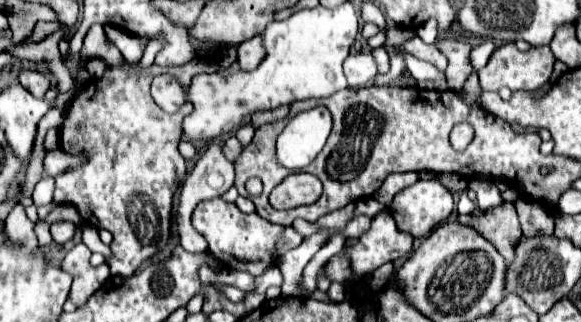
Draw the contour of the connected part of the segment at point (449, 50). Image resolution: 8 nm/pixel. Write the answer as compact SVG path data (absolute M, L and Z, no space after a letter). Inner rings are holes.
M439 39L435 45L449 59L449 67L445 71L449 89L459 91L463 87L465 79L473 73L471 59L469 59L471 57L471 49L473 49L471 43L459 41L459 39Z

